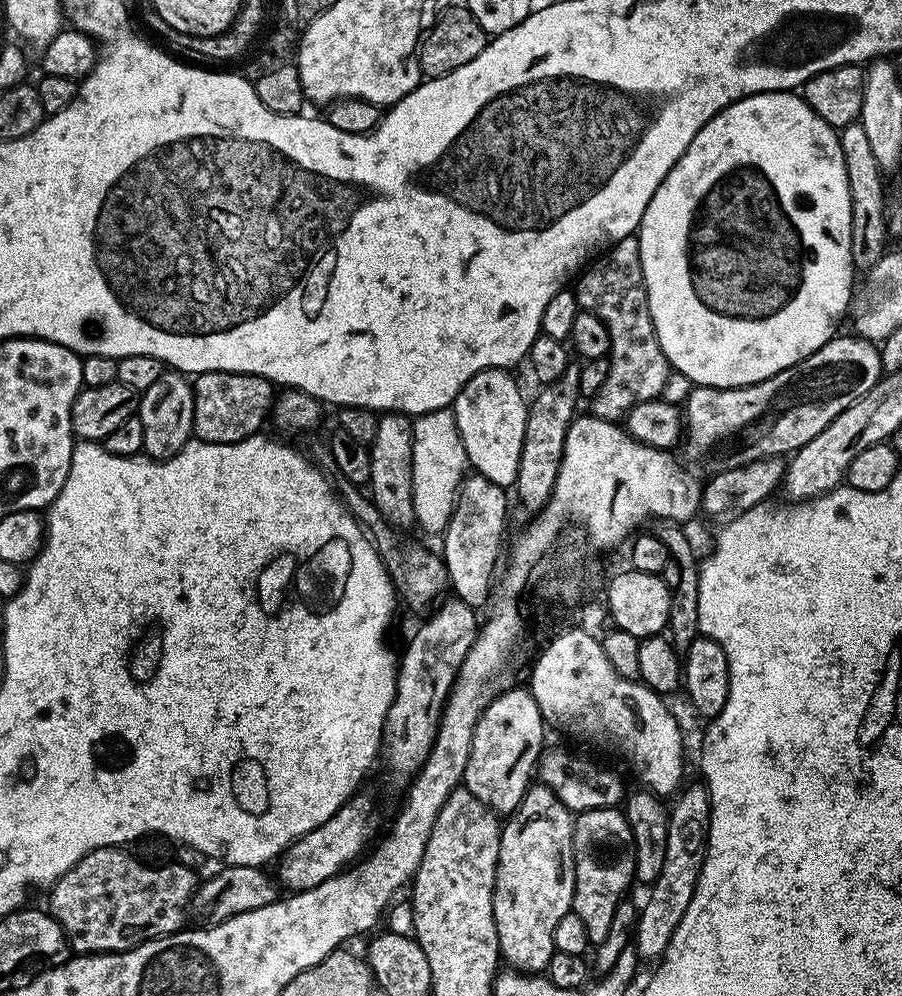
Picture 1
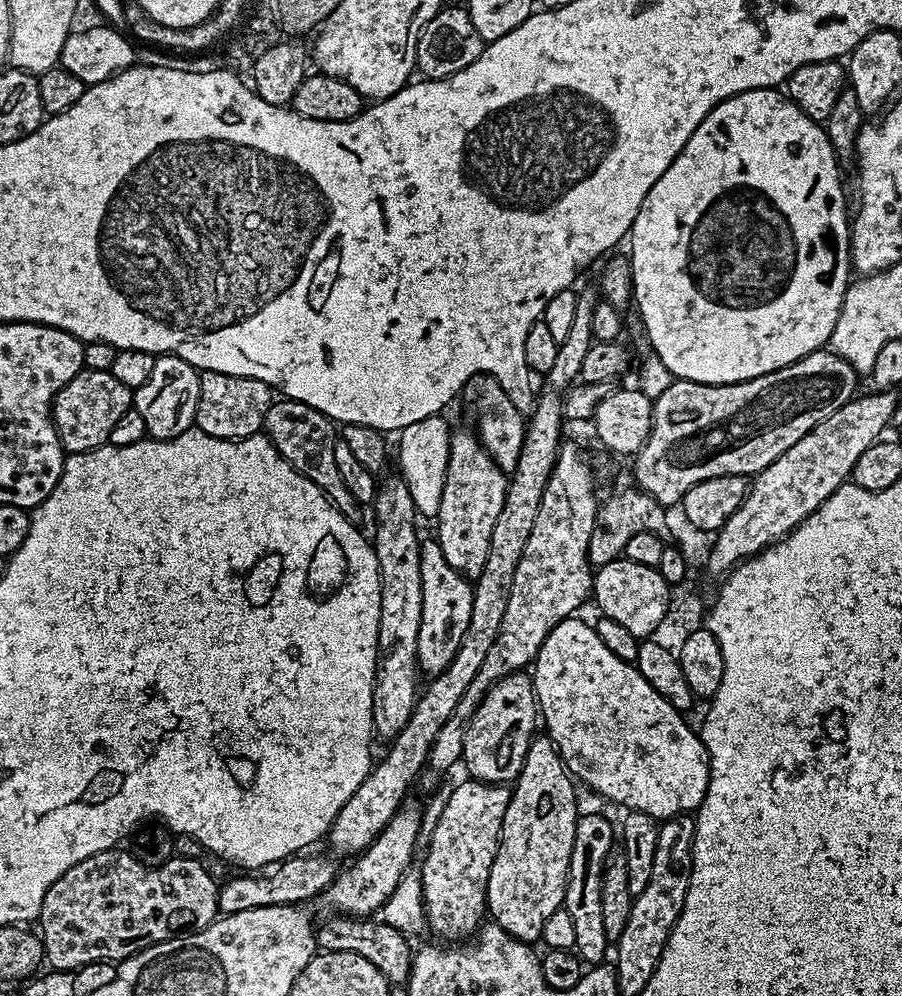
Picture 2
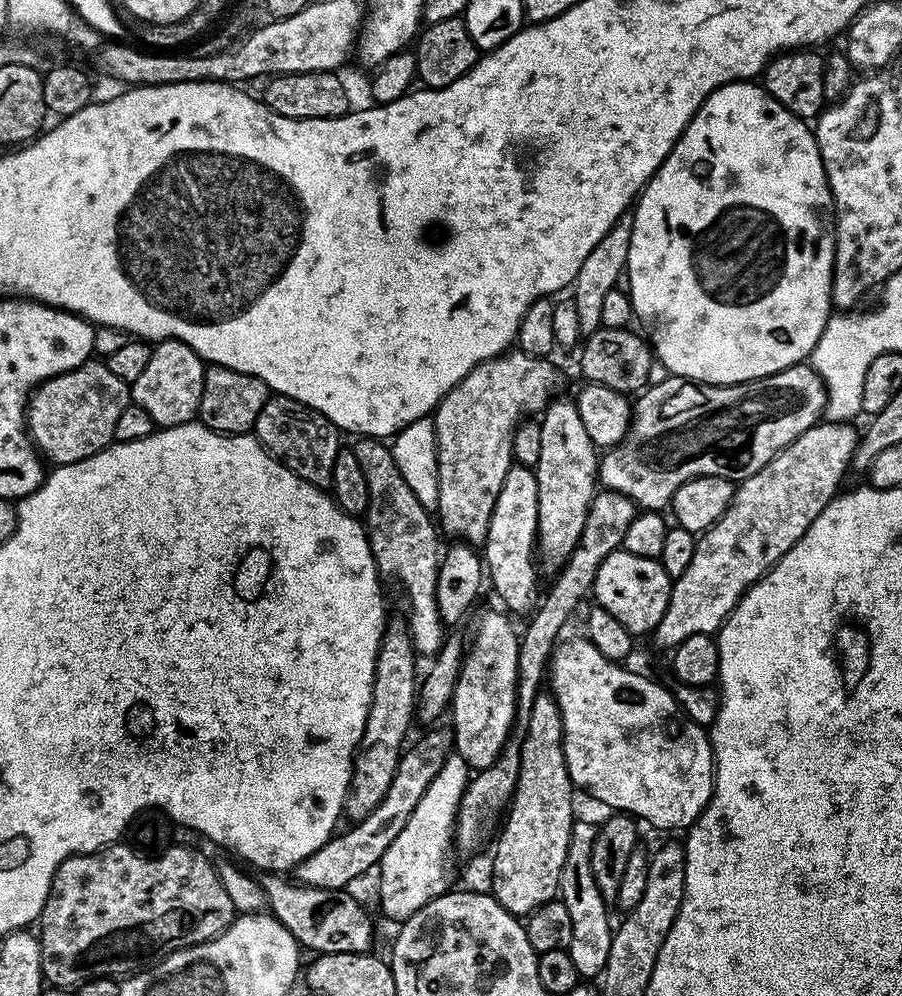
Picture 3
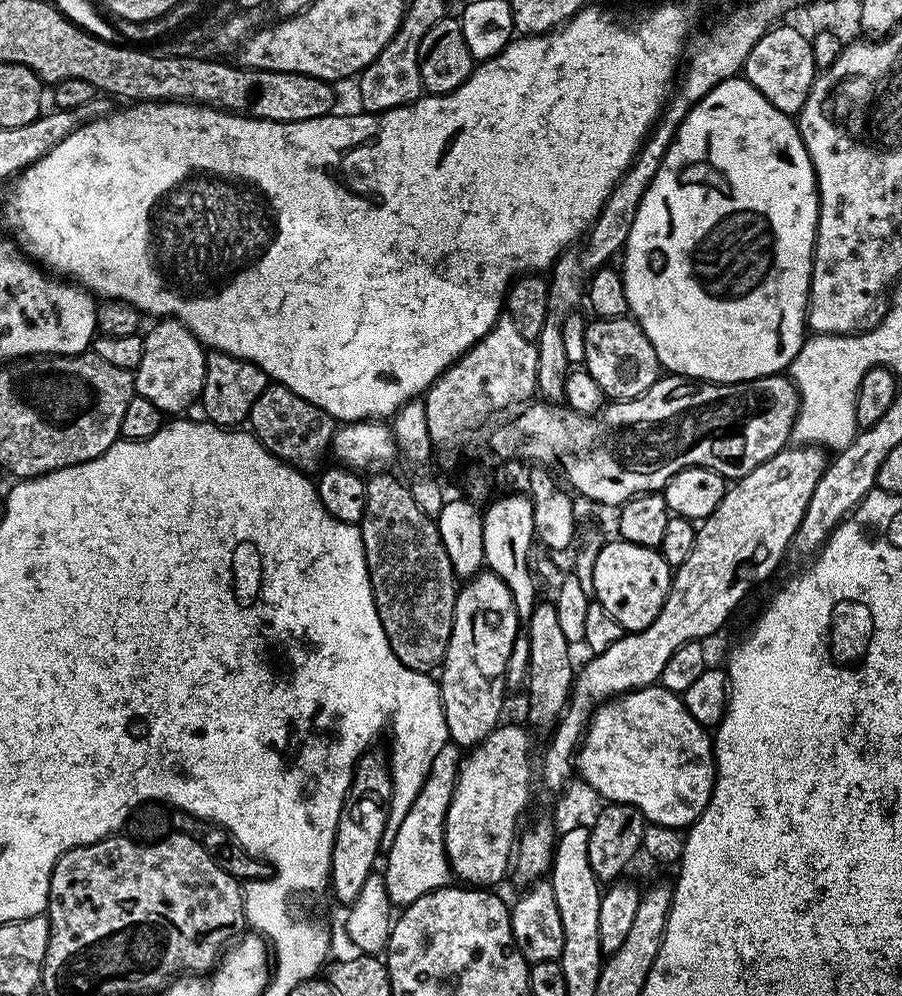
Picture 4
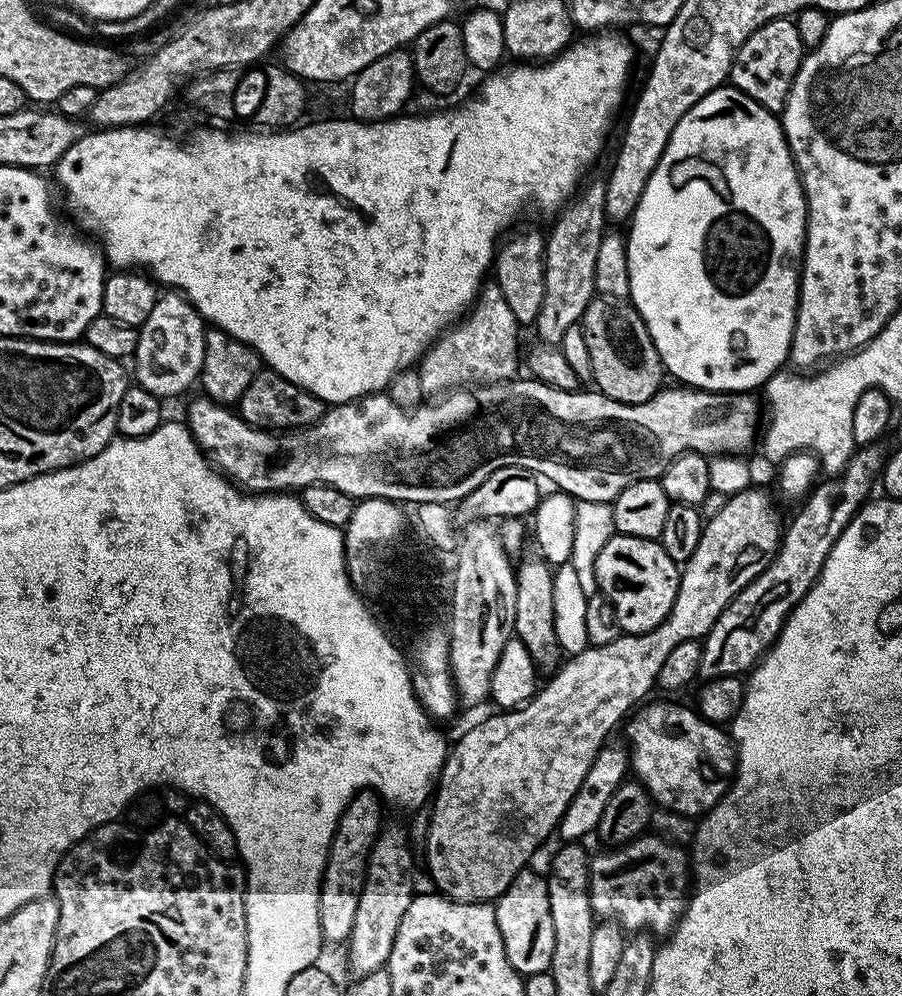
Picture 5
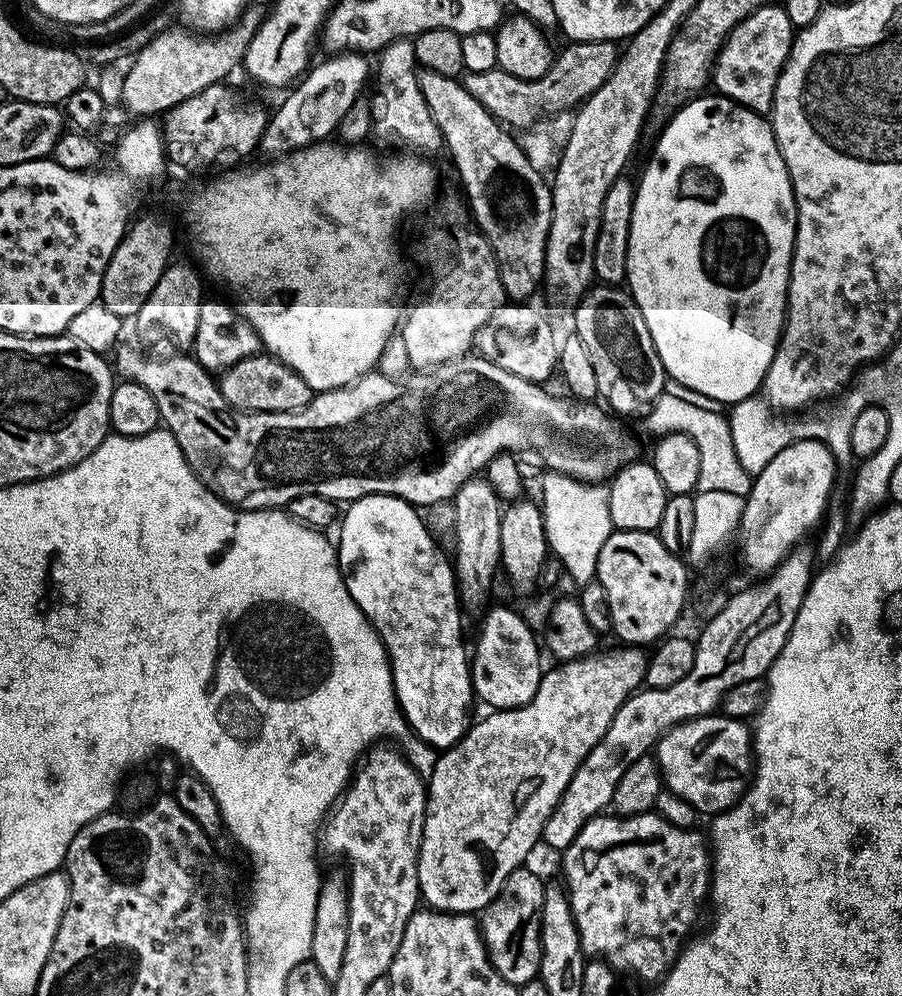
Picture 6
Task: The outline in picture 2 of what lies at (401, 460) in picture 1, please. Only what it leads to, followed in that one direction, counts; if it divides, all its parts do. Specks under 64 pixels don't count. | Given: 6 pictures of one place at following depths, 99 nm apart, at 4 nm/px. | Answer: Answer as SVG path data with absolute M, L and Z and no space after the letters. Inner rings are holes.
M403 475L388 476L385 480L379 481L376 489L376 498L372 501L371 511L376 511L376 540L374 536L374 547L376 549L376 561L380 567L380 613L378 614L378 642L376 643L376 669L374 670L374 686L372 687L372 727L375 735L384 739L384 742L395 740L397 734L406 726L406 722L410 722L410 714L416 705L416 697L418 695L418 684L416 688L416 676L418 677L418 665L416 662L416 654L418 652L418 626L422 626L422 574L420 573L420 544L416 540L416 515L418 509L416 500L410 494L408 484L405 482Z

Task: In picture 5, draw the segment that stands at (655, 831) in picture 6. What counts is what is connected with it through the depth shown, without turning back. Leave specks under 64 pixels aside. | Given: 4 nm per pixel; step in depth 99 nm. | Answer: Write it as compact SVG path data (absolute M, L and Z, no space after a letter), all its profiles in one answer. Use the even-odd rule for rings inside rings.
M645 834L627 844L609 847L591 857L588 866L588 893L593 913L605 920L614 920L625 933L648 933L656 938L667 937L684 913L690 895L690 856L676 844L660 836Z

